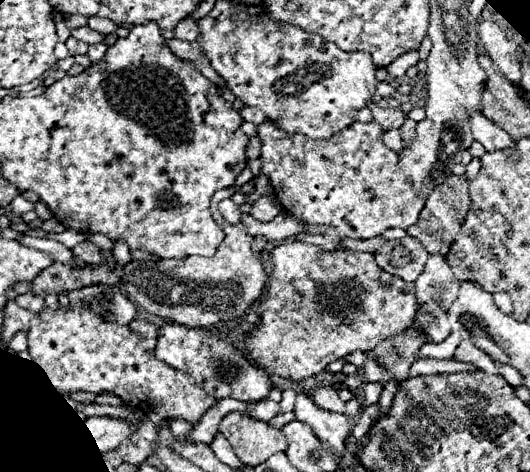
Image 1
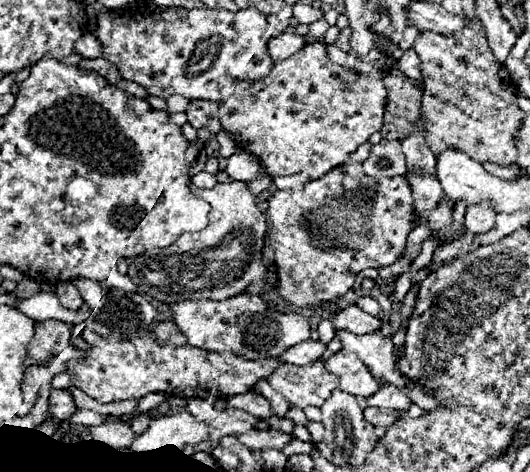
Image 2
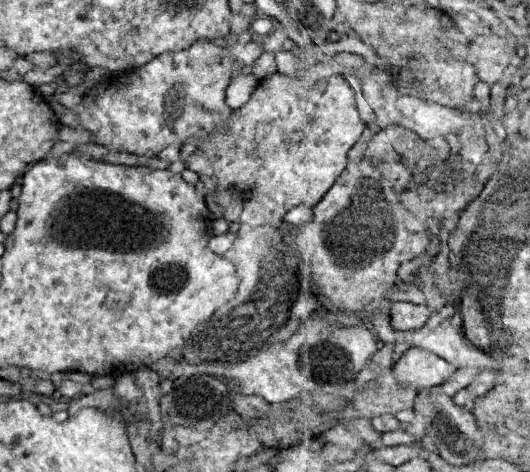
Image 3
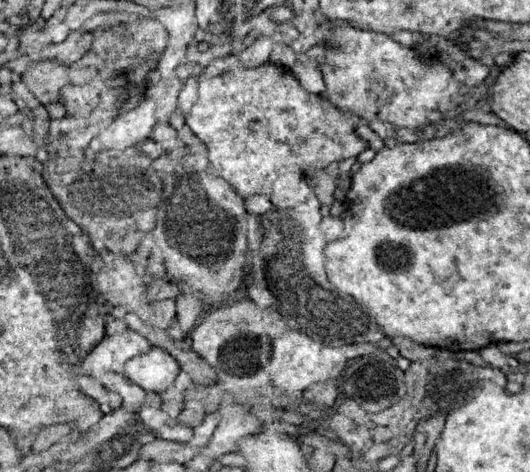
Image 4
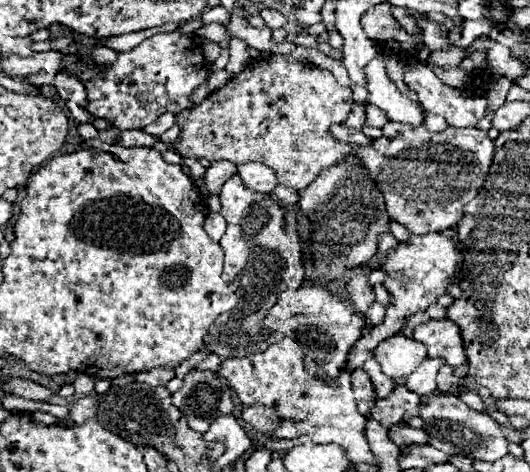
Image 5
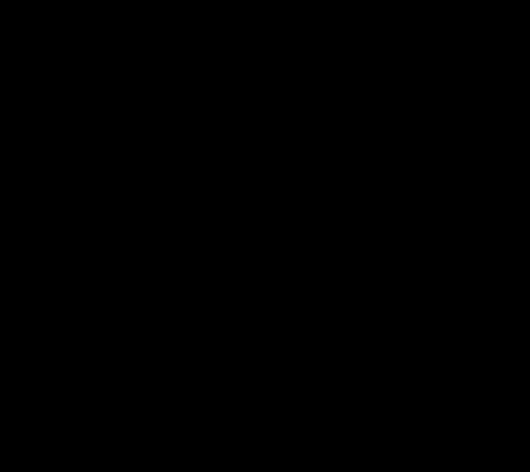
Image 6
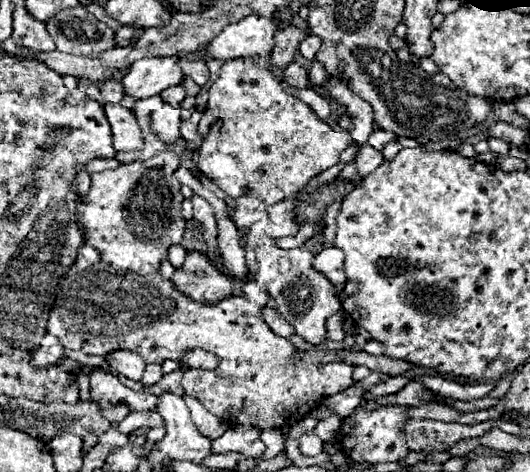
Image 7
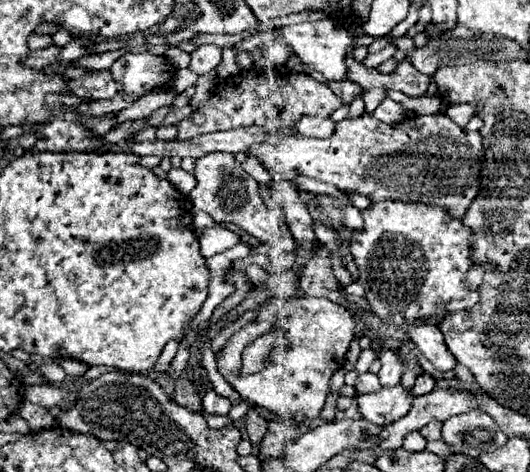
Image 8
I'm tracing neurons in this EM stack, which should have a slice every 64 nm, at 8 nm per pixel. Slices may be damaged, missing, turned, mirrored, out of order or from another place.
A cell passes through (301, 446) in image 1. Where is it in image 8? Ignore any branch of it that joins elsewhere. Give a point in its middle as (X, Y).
(391, 372)

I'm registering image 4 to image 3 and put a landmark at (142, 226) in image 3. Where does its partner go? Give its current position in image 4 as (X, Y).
(416, 203)

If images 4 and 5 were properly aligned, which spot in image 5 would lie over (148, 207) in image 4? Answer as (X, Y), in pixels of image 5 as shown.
(394, 191)

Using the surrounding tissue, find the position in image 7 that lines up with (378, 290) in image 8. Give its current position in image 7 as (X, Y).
(168, 191)

